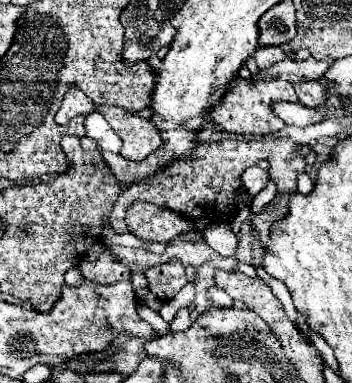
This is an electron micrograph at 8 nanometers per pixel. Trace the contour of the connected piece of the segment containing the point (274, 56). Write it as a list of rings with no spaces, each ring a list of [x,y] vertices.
[[[260,47],[260,49],[256,49],[254,59],[256,59],[256,65],[260,69],[268,69],[268,67],[272,67],[278,61],[288,59],[288,55],[280,47]]]

